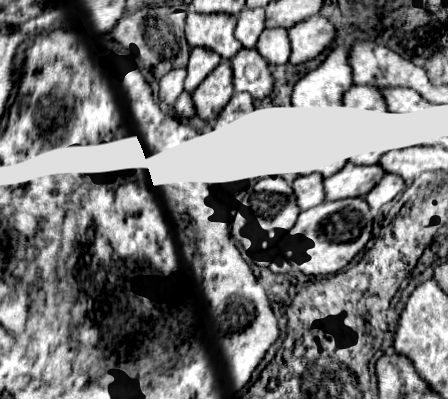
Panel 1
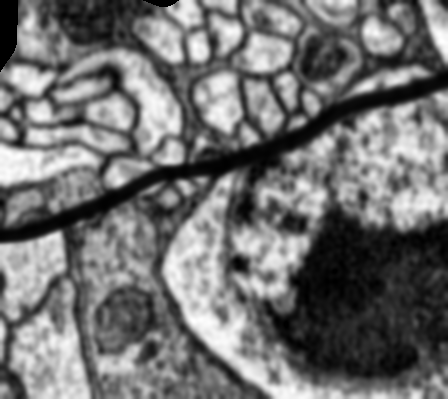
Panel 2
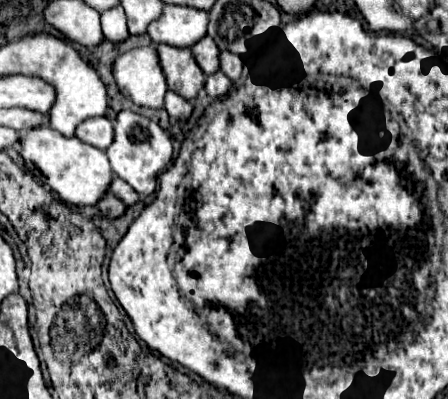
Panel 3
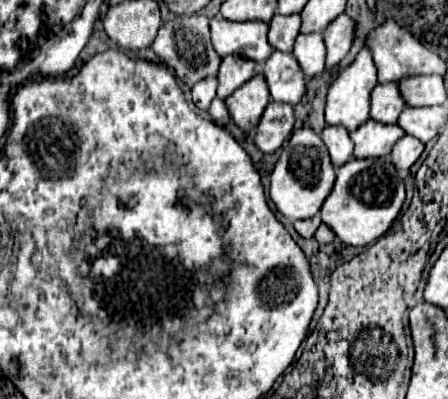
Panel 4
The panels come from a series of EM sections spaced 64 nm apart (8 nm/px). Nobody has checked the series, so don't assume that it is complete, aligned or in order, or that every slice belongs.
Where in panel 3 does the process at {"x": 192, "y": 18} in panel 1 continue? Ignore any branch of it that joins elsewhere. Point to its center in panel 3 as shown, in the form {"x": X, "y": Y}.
{"x": 181, "y": 27}

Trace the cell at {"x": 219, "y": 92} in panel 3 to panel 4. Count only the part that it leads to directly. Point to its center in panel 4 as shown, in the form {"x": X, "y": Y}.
{"x": 219, "y": 113}

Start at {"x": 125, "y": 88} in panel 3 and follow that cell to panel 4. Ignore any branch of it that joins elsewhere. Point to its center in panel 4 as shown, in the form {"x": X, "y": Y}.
{"x": 283, "y": 78}

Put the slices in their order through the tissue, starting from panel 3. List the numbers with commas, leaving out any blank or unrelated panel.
3, 2, 1, 4

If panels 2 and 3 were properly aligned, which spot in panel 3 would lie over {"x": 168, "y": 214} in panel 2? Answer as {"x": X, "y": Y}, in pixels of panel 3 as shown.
{"x": 116, "y": 225}

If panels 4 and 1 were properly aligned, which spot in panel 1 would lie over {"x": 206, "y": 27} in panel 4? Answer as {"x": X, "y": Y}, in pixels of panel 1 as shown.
{"x": 178, "y": 18}

